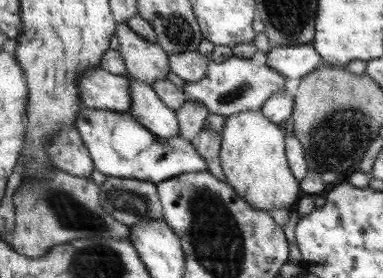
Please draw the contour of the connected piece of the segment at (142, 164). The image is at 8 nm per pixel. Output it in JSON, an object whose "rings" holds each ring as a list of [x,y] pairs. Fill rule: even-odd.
{"rings":[[[80,107],[80,110],[78,110],[74,128],[78,131],[85,147],[89,150],[94,169],[106,176],[106,178],[136,179],[137,181],[146,181],[157,185],[181,174],[194,174],[206,170],[205,161],[198,154],[194,147],[194,142],[177,136],[164,141],[164,143],[156,141],[155,137],[150,137],[150,139],[142,137],[140,139],[140,151],[132,145],[132,149],[130,149],[130,151],[134,151],[132,157],[120,155],[120,151],[116,151],[112,147],[112,135],[114,135],[116,125],[118,125],[118,131],[126,131],[128,133],[128,127],[130,127],[128,119],[130,119],[129,113],[117,113],[83,107]],[[122,119],[124,119],[124,129],[118,125],[118,123],[122,123]]]}

